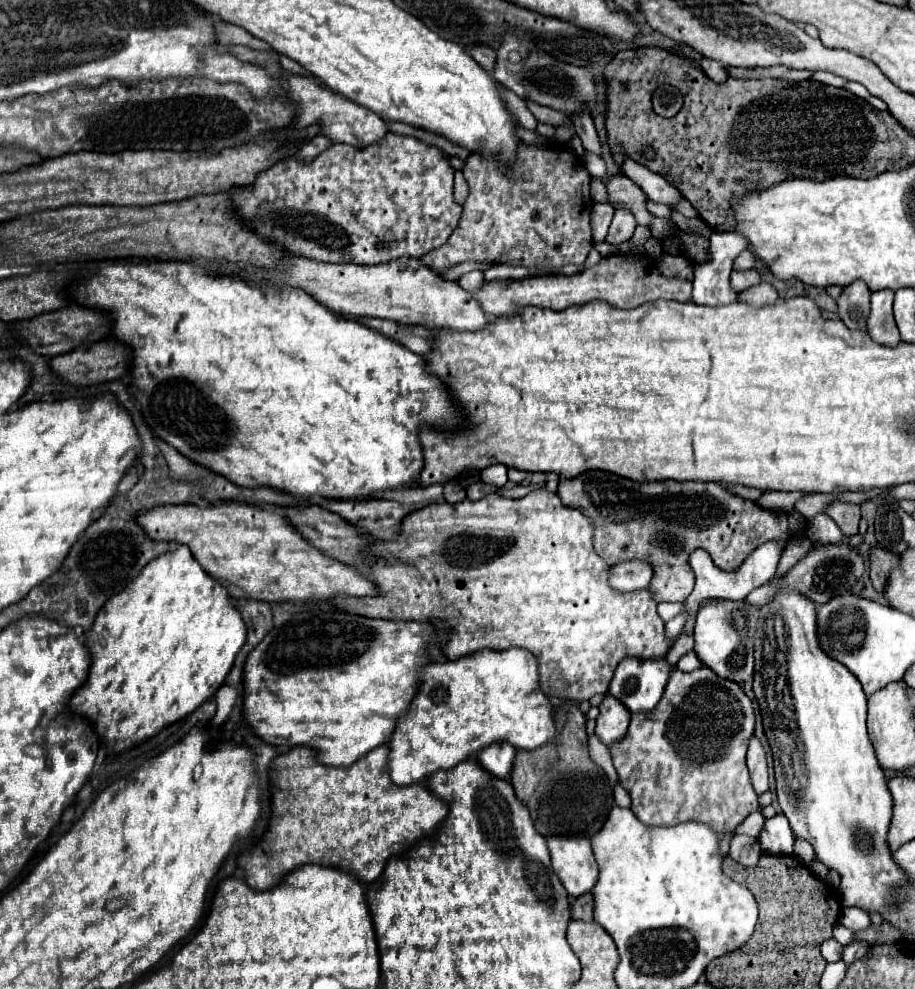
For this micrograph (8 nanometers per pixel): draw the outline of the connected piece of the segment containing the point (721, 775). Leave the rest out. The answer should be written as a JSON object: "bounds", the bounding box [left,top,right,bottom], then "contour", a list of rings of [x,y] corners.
{"bounds":[610,666,760,834],"contour":[[[704,666],[704,668],[694,670],[694,672],[674,670],[672,676],[670,676],[670,680],[668,680],[668,686],[664,690],[664,696],[658,702],[658,706],[646,714],[646,720],[634,720],[634,714],[632,714],[628,732],[618,742],[614,742],[610,746],[610,752],[612,752],[614,768],[618,772],[618,782],[630,794],[630,798],[632,798],[632,812],[644,824],[652,824],[652,826],[676,826],[676,824],[682,824],[682,822],[702,822],[702,824],[710,826],[716,834],[726,834],[726,832],[734,832],[736,826],[742,824],[744,818],[750,812],[756,812],[760,808],[758,796],[756,796],[756,792],[754,792],[754,788],[750,784],[750,776],[748,776],[748,768],[746,768],[746,748],[748,748],[748,740],[752,738],[752,734],[754,734],[754,708],[752,708],[750,698],[744,694],[742,686],[736,684],[736,682],[732,682],[732,680],[720,678],[710,668]]]}

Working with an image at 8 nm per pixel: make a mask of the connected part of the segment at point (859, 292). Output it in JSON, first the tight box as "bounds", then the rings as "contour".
{"bounds":[838,280,870,330],"contour":[[[862,280],[842,288],[838,302],[840,320],[852,330],[866,330],[866,318],[870,316],[870,290]]]}

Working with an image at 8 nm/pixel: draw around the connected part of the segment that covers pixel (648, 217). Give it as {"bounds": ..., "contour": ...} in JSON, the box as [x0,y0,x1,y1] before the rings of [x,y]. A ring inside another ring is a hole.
{"bounds":[606,174,654,226],"contour":[[[616,174],[606,180],[606,190],[608,190],[608,202],[614,208],[630,210],[638,224],[650,226],[654,216],[646,210],[646,194],[642,192],[640,186],[636,186],[624,174]]]}

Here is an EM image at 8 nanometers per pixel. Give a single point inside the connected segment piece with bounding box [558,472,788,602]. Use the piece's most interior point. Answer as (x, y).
(670, 520)

